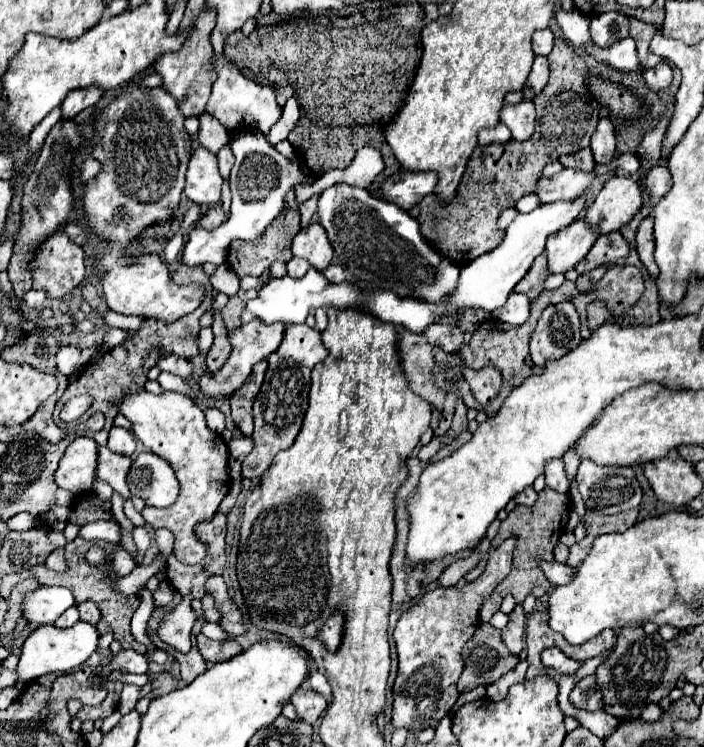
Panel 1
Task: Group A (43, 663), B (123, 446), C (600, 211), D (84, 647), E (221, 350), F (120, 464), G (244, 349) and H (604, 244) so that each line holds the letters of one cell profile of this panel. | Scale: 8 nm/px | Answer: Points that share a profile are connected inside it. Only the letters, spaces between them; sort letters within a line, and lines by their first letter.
A D
B
C
E
F
G
H

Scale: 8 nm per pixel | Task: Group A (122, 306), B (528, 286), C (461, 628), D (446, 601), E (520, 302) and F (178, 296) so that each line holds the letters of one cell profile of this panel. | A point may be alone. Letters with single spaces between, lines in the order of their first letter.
A F
B
C D
E

